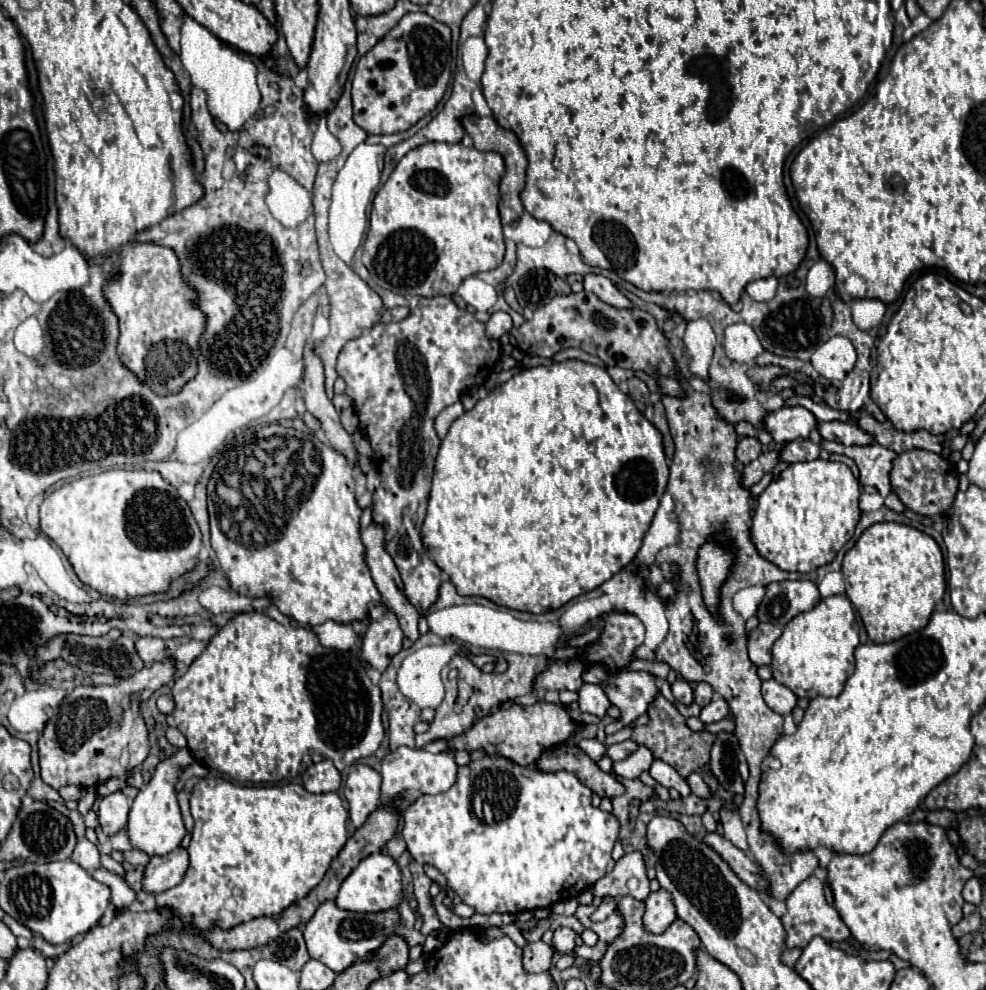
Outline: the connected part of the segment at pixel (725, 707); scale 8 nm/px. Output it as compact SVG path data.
M715 696L707 706L703 706L699 718L705 724L713 724L713 722L719 722L719 720L727 718L727 714L729 714L729 704L721 696Z

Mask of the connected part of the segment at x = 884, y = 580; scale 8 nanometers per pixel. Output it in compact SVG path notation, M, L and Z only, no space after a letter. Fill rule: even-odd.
M897 522L869 526L845 554L841 572L845 576L847 598L859 610L869 638L877 644L923 630L947 588L939 544L925 532Z

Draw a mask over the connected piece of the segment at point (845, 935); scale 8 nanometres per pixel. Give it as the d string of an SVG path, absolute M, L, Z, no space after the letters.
M809 876L805 882L801 882L797 886L797 890L793 890L793 894L789 894L787 898L787 912L781 918L783 928L787 932L787 948L805 948L811 938L821 936L827 942L845 942L851 940L851 932L845 926L845 922L839 918L837 910L833 906L827 904L825 900L825 892L823 892L823 884L817 876Z

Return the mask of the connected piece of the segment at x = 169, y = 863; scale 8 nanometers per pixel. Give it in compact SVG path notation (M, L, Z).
M179 846L161 858L151 858L145 868L143 890L163 892L167 888L173 888L185 878L187 868L189 868L189 854L185 846Z

